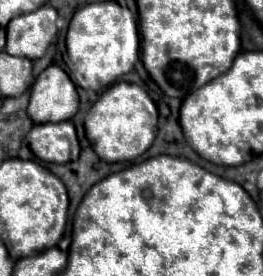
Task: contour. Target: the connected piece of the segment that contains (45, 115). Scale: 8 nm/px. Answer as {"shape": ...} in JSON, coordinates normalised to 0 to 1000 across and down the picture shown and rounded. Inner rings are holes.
{"shape":[[[171,246],[118,312],[103,413],[133,449],[270,435],[300,391],[300,348],[270,283],[224,246]]]}

